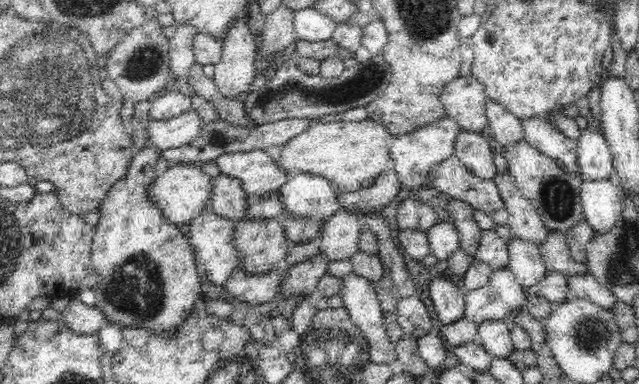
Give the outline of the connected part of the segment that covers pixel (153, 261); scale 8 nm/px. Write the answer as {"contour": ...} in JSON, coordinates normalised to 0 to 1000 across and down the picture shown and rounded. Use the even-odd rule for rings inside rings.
{"contour":[[[244,383],[211,391],[203,435],[185,477],[166,503],[155,547],[158,560],[146,612],[142,682],[153,714],[153,742],[147,753],[150,799],[171,839],[197,852],[232,857],[247,875],[272,870],[304,807],[307,781],[315,771],[315,711],[300,659],[288,594],[266,581],[233,516],[235,479],[244,466],[244,427],[252,398]]]}

